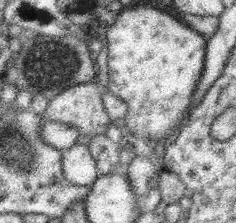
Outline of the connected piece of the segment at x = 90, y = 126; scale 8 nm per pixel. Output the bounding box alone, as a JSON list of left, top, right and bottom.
[48,82,111,135]

